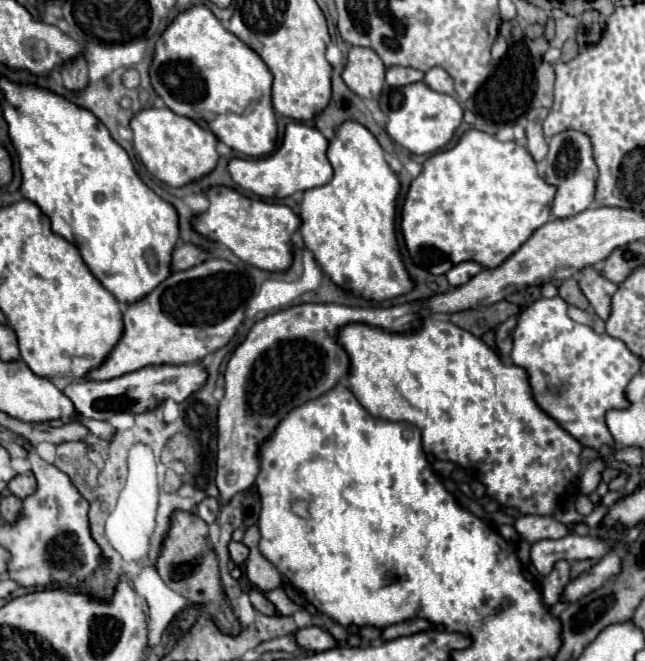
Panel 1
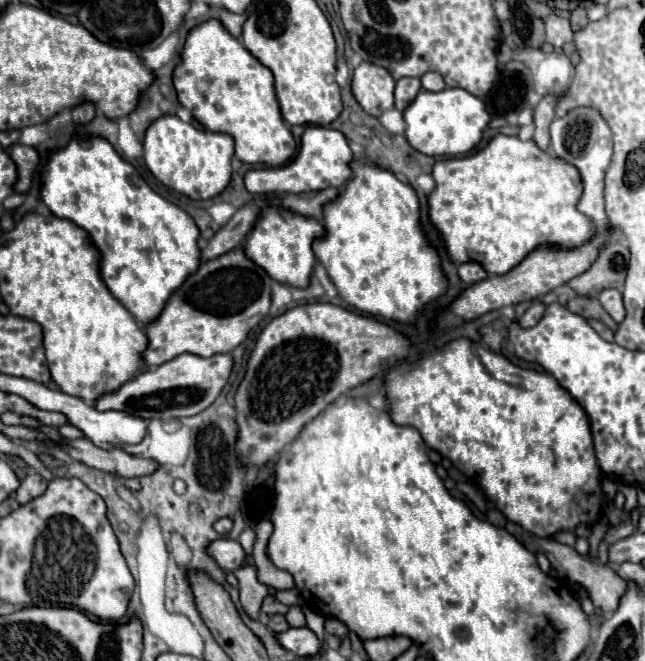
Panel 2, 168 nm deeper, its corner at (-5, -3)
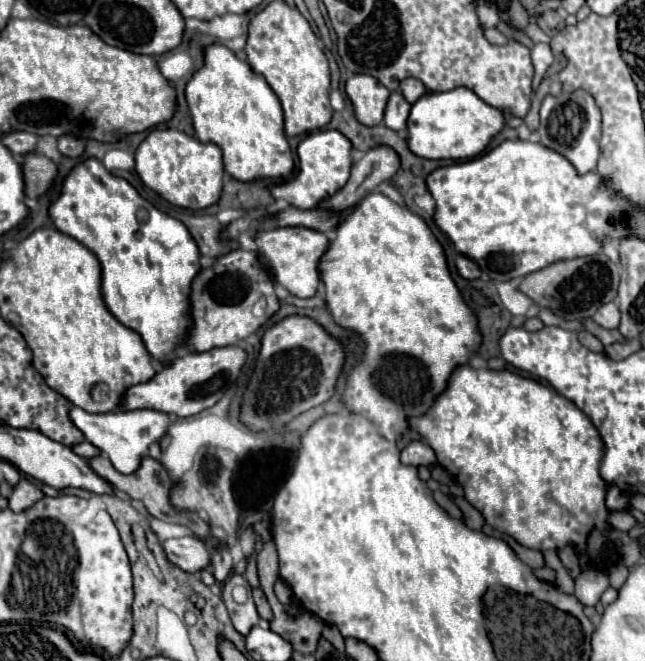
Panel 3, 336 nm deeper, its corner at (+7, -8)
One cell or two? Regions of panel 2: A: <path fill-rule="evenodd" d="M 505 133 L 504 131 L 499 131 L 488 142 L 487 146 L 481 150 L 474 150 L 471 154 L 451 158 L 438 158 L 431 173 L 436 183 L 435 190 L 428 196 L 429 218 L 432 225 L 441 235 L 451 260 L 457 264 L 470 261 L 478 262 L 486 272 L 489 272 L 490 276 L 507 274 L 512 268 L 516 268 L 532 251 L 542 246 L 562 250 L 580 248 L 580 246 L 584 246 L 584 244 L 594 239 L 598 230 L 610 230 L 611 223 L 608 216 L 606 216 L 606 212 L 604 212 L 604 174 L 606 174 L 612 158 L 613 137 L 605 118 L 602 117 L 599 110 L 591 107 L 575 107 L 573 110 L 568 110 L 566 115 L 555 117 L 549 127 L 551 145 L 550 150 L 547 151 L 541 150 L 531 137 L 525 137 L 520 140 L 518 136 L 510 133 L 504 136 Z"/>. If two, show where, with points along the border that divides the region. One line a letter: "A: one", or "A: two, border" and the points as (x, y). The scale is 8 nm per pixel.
A: two, border (549, 151), (569, 161), (579, 172), (582, 193), (577, 208), (587, 215), (598, 229)

